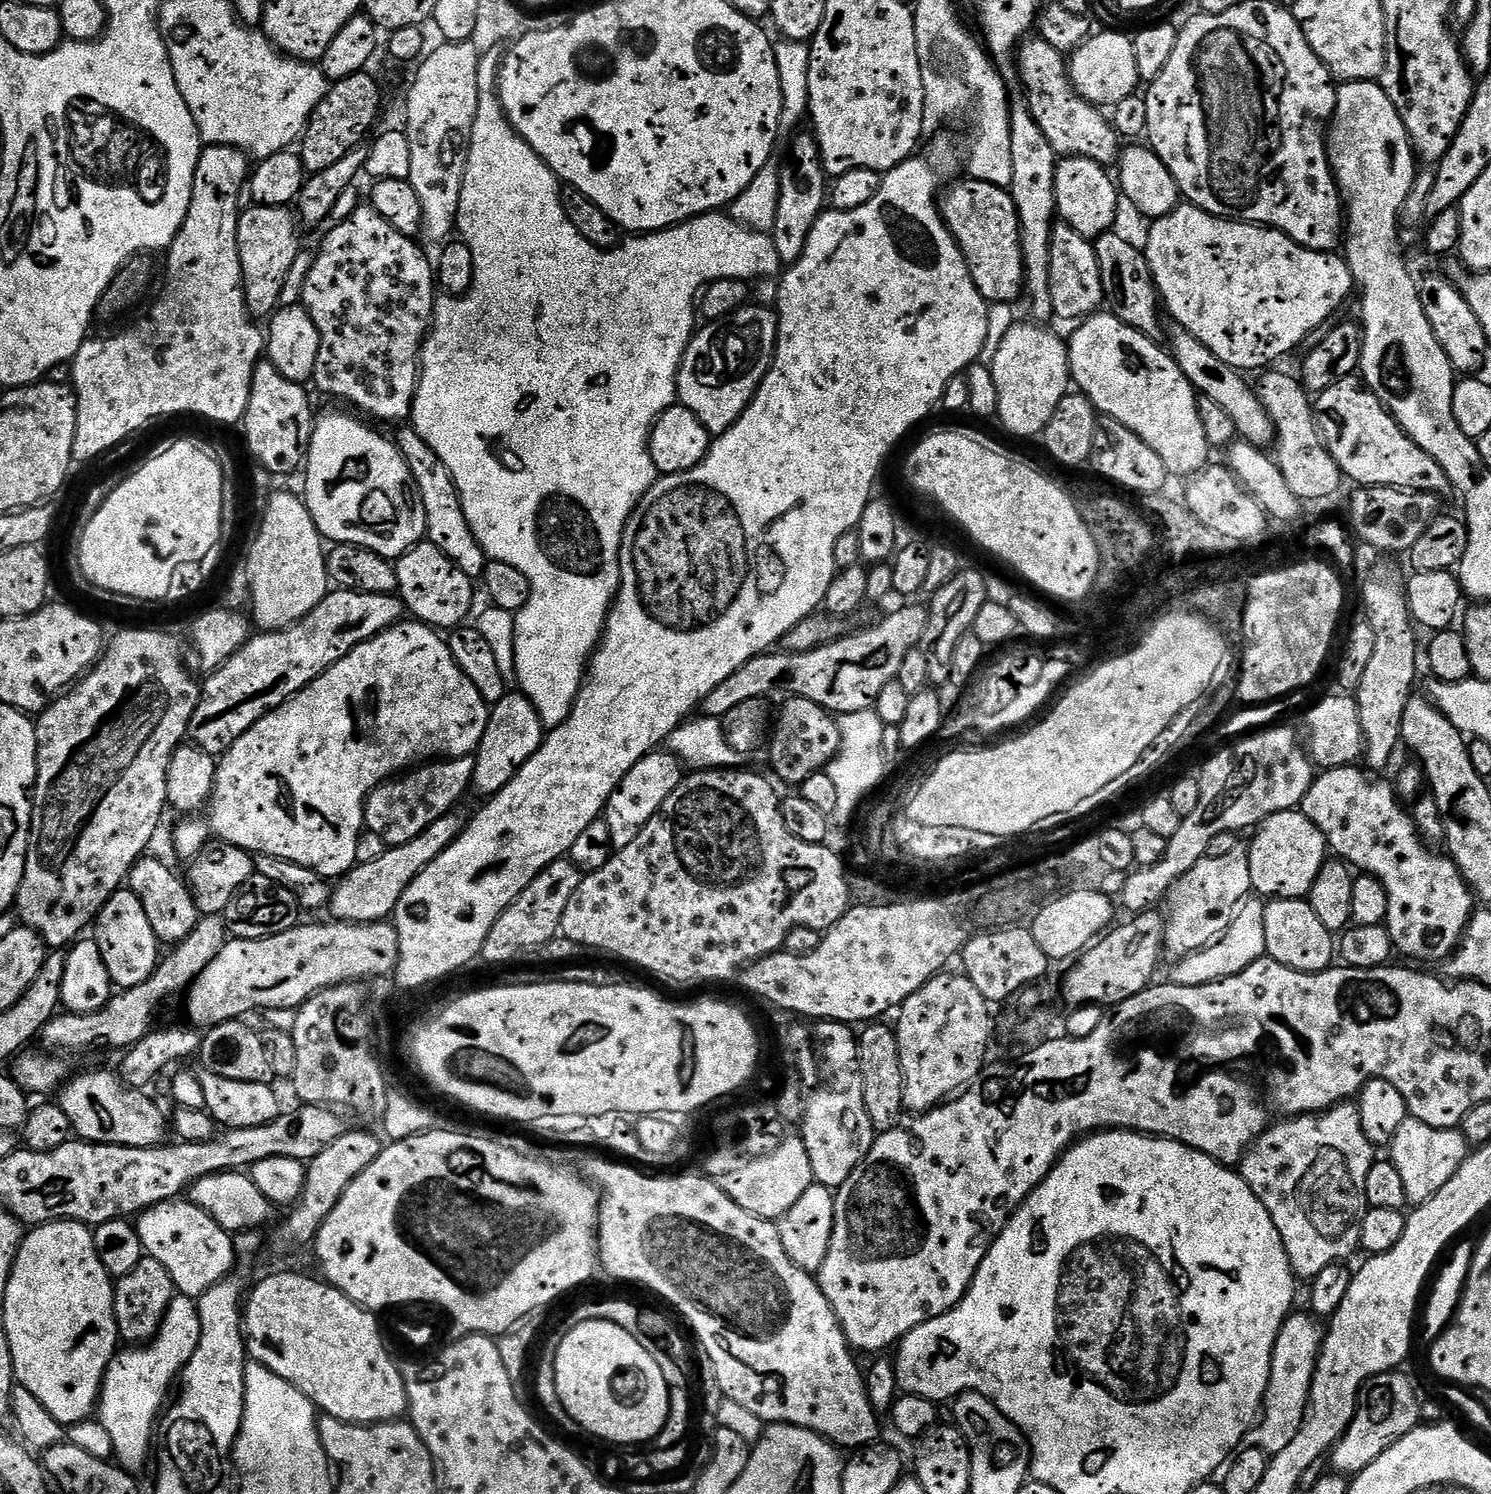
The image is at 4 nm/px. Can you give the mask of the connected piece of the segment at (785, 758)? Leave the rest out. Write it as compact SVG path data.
M794 696L783 702L785 704L780 708L780 717L775 717L766 751L772 759L771 775L777 781L785 780L792 786L799 786L806 782L806 778L810 778L810 774L825 771L829 762L838 754L840 726L837 717L818 706L818 702L810 702L801 696Z

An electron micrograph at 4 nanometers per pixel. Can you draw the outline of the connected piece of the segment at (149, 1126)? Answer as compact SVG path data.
M115 1071L88 1072L69 1079L58 1096L58 1105L65 1112L71 1124L71 1131L79 1139L89 1140L91 1144L117 1144L131 1148L151 1148L165 1143L164 1136L170 1132L170 1124L164 1121L164 1112L143 1091L129 1088Z

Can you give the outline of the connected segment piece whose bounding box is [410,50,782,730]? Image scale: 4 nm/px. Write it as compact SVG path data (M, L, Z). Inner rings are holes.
M496 50L480 57L480 101L474 118L472 141L469 142L469 156L465 164L461 200L458 202L456 216L455 231L459 239L470 246L470 254L474 254L474 282L465 296L444 294L436 301L436 308L432 311L432 327L428 329L424 344L420 347L420 381L412 403L410 424L424 439L426 446L430 446L430 450L434 450L434 454L438 454L442 462L446 462L446 470L450 470L454 486L460 495L466 522L470 522L470 530L474 530L474 538L478 538L489 560L518 566L518 570L522 570L522 574L530 578L530 602L526 602L523 610L515 613L516 684L519 691L530 698L534 710L538 710L545 729L551 730L566 722L578 698L586 679L590 657L603 637L608 614L612 610L616 593L620 591L620 547L624 527L628 525L641 498L652 489L658 479L656 467L648 453L648 439L652 427L656 425L656 419L677 403L676 375L680 372L684 351L692 341L697 327L698 297L715 280L738 278L752 282L755 281L755 276L779 277L782 265L769 233L756 232L753 228L739 224L723 211L693 216L685 224L663 228L660 232L629 235L615 248L599 248L586 242L586 238L578 234L574 222L566 218L562 188L556 173L512 129L512 123L508 121L500 104L497 92L501 59L501 53Z

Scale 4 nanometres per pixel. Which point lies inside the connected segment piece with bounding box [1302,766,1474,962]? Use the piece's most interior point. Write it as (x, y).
(1429, 905)

